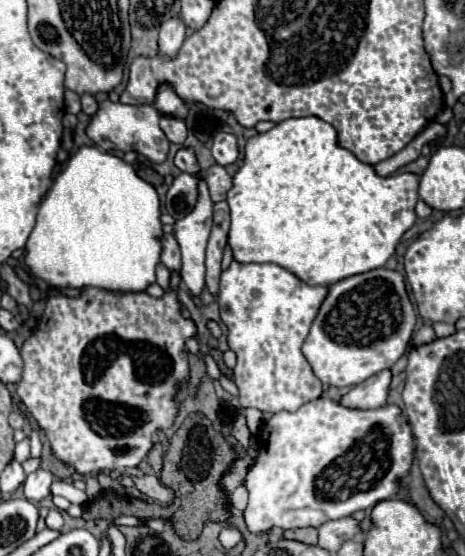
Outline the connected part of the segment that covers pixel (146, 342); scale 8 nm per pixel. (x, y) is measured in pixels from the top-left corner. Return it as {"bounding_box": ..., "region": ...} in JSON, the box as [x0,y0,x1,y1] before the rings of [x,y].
{"bounding_box":[18,272,198,476],"region":[[[172,272],[170,288],[162,298],[146,292],[116,294],[100,288],[86,288],[80,298],[48,298],[36,332],[20,348],[24,372],[18,382],[18,396],[46,432],[56,460],[72,466],[76,474],[88,476],[138,468],[154,448],[154,432],[174,426],[180,412],[178,384],[190,378],[186,340],[198,336],[194,320],[182,316],[178,288],[180,274]]]}

